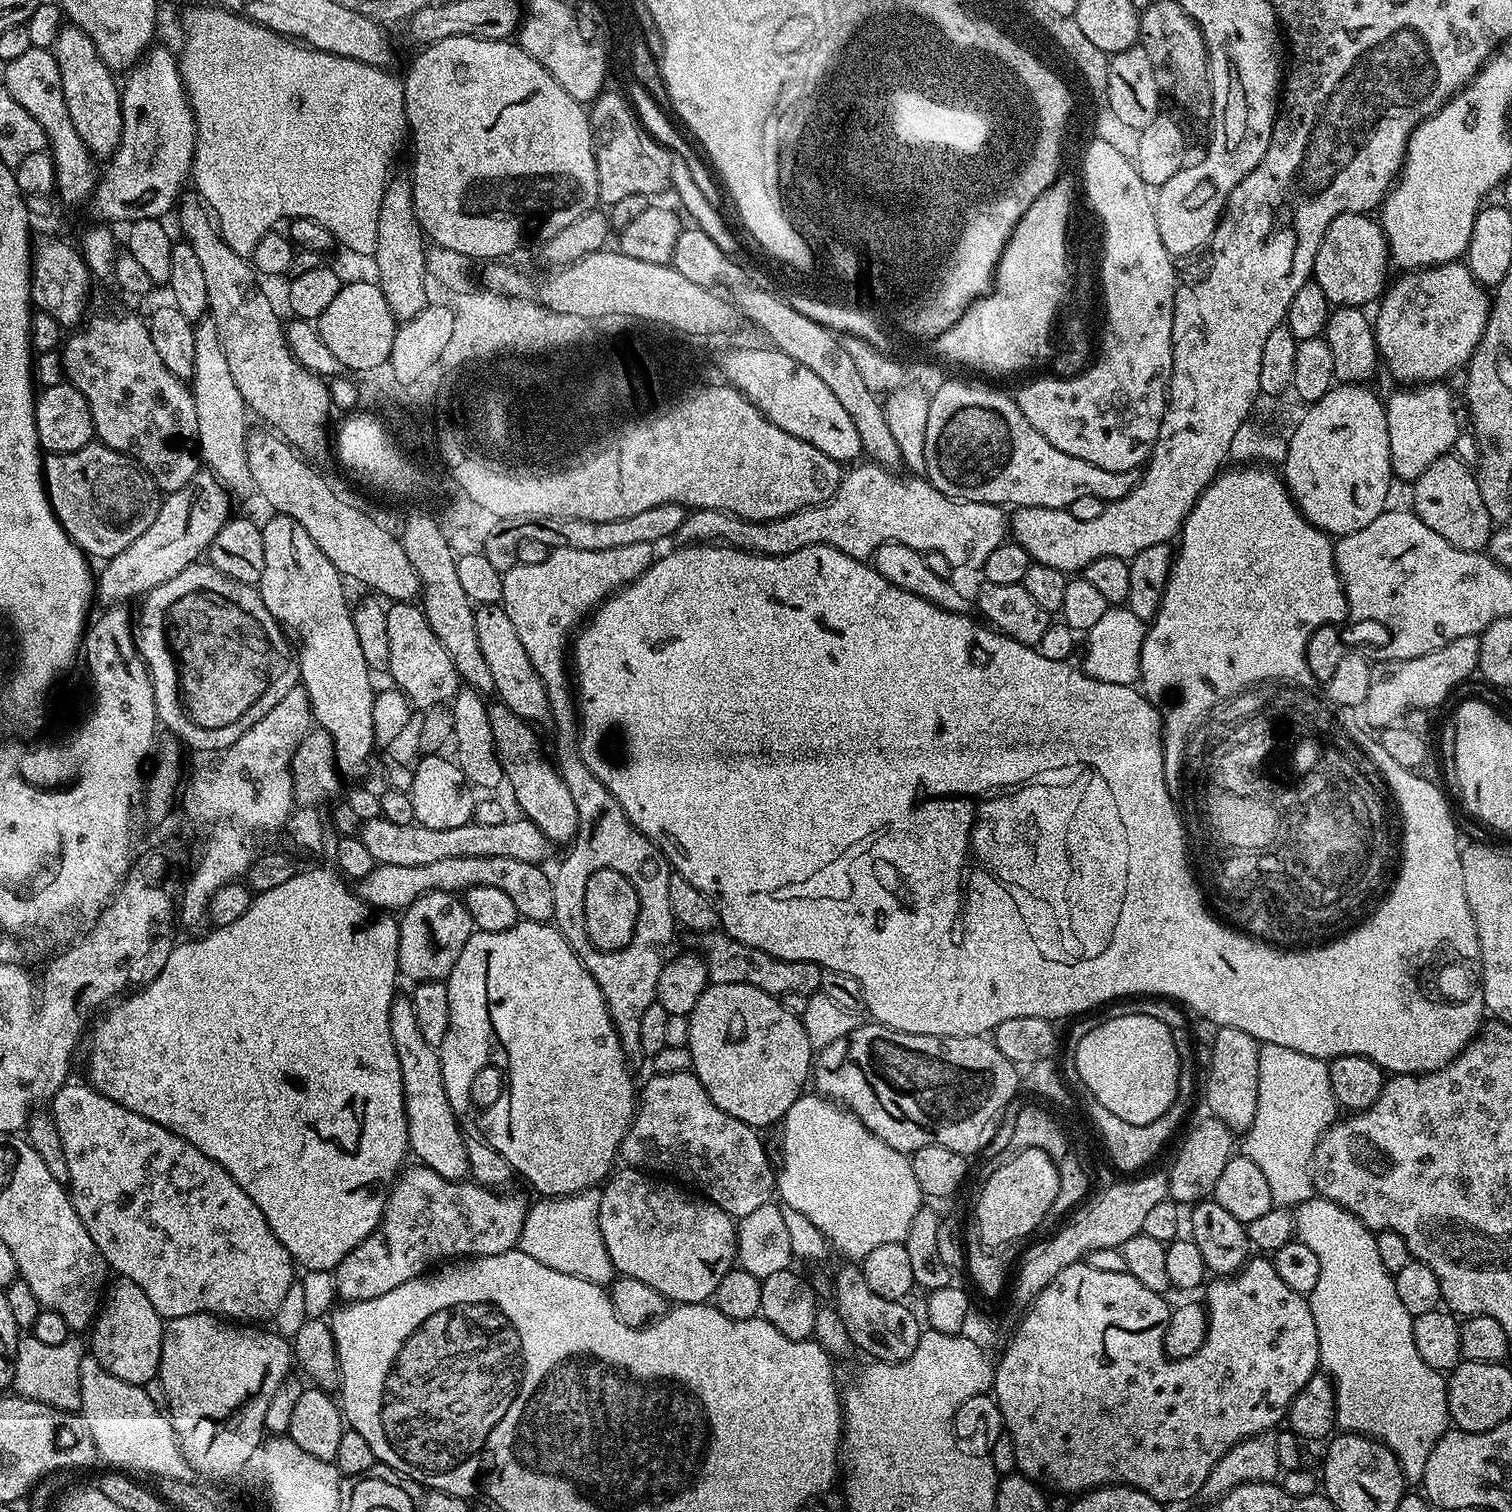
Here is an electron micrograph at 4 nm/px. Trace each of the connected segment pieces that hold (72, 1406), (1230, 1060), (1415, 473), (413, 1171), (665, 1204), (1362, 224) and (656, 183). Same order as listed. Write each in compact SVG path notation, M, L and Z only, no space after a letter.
M31 1334L21 1337L16 1347L13 1391L27 1400L46 1402L56 1409L64 1409L67 1412L79 1411L81 1390L78 1369L83 1355L84 1349L76 1338L70 1338L58 1346L51 1346L37 1340L36 1336Z
M1221 1028L1217 1030L1217 1038L1210 1049L1212 1061L1208 1064L1208 1081L1204 1084L1204 1100L1208 1103L1207 1111L1217 1116L1226 1126L1230 1126L1233 1132L1243 1134L1254 1122L1254 1114L1258 1110L1258 1054L1261 1043L1255 1040L1246 1030L1237 1028Z
M1420 382L1415 386L1404 386L1401 392L1396 392L1392 397L1387 397L1388 409L1388 437L1390 438L1390 458L1392 471L1407 482L1414 482L1438 457L1451 453L1455 440L1461 434L1460 416L1456 413L1456 400L1444 382Z
M416 1162L413 1165L413 1168L405 1167L397 1176L396 1183L388 1189L388 1200L384 1203L380 1225L357 1248L350 1250L350 1254L346 1254L346 1258L342 1258L342 1262L334 1269L336 1295L341 1301L369 1300L390 1294L394 1286L402 1286L402 1282L425 1275L437 1262L493 1256L513 1251L519 1245L522 1226L528 1217L529 1201L524 1201L516 1192L500 1196L504 1194L483 1188L475 1182L447 1180L442 1174L434 1174L434 1170L425 1164Z
M624 1166L621 1169L621 1172L613 1171L603 1185L598 1210L602 1238L617 1273L638 1278L638 1282L646 1282L646 1286L654 1286L654 1290L676 1304L702 1304L711 1301L716 1295L718 1282L722 1282L725 1274L737 1263L737 1221L718 1205L711 1204L708 1199L667 1179L657 1178L639 1168Z
M1343 212L1332 219L1318 246L1312 276L1314 283L1322 286L1329 305L1358 308L1381 299L1389 279L1388 268L1388 240L1379 223L1363 212Z
M623 91L601 92L590 105L588 121L592 127L592 149L596 155L601 205L617 204L622 202L622 198L630 198L630 194L655 198L659 192L667 193L671 189L673 154L643 128L632 101Z

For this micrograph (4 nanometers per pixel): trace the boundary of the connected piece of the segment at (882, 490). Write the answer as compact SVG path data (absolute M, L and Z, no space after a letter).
M860 462L852 468L843 473L840 477L840 485L838 490L832 496L831 500L828 500L824 504L816 504L812 508L803 508L798 510L794 514L789 516L783 516L777 520L743 520L741 516L734 516L722 510L714 510L713 508L697 508L695 510L689 511L688 516L682 522L678 536L679 539L684 539L684 542L716 542L719 541L719 536L725 536L727 543L729 545L735 546L737 548L743 548L746 552L759 552L761 556L785 556L790 554L794 550L802 550L808 544L829 544L834 546L838 550L842 550L842 554L850 554L850 558L855 560L867 561L874 554L874 550L878 550L878 546L883 544L889 544L897 540L902 542L906 546L910 546L914 550L919 552L937 552L938 554L943 554L946 557L946 562L952 564L953 569L960 570L960 568L976 568L976 570L983 569L984 563L986 562L986 557L991 554L994 550L994 546L1005 543L1006 537L1010 532L1010 520L1006 515L1005 509L998 504L987 504L986 502L970 502L969 500L953 500L950 496L944 496L939 492L927 478L921 478L916 474L908 474L908 477L903 480L902 477L896 476L895 471L882 468L878 464L871 462Z

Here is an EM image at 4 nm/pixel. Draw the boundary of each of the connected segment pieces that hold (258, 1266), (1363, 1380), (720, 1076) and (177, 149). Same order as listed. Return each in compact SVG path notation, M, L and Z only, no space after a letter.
M65 1082L56 1091L50 1101L50 1111L58 1130L58 1138L62 1138L62 1151L66 1153L66 1167L70 1170L70 1178L66 1185L68 1195L72 1199L78 1218L85 1224L107 1267L116 1276L125 1276L130 1278L130 1282L142 1286L142 1294L150 1298L154 1310L158 1310L158 1314L165 1321L189 1316L195 1312L210 1312L213 1316L227 1318L232 1322L271 1321L276 1315L278 1306L282 1306L282 1298L286 1298L286 1290L290 1290L290 1286L297 1279L297 1269L286 1246L278 1242L274 1230L268 1225L262 1210L258 1210L250 1194L246 1194L246 1190L242 1190L242 1186L238 1186L238 1182L234 1182L234 1178L230 1178L230 1174L222 1166L218 1166L218 1162L206 1158L202 1150L186 1142L178 1134L158 1126L158 1122L150 1122L150 1118L142 1114L134 1114L134 1110L126 1110L126 1106L106 1098L87 1082L72 1083Z
M1313 1198L1295 1205L1294 1219L1296 1222L1295 1239L1300 1240L1306 1246L1310 1246L1310 1250L1314 1250L1315 1256L1318 1257L1318 1282L1315 1283L1314 1290L1307 1293L1306 1299L1310 1306L1310 1314L1314 1314L1314 1326L1318 1330L1320 1368L1330 1377L1334 1389L1336 1420L1341 1424L1341 1429L1344 1432L1358 1432L1362 1436L1370 1436L1374 1440L1381 1440L1396 1455L1400 1463L1400 1469L1404 1471L1405 1481L1423 1481L1424 1471L1426 1470L1426 1458L1430 1458L1430 1450L1434 1450L1434 1446L1450 1428L1448 1381L1445 1373L1426 1366L1426 1362L1422 1362L1422 1354L1418 1354L1418 1346L1414 1346L1414 1328L1412 1326L1414 1317L1408 1313L1406 1306L1402 1306L1401 1300L1398 1299L1395 1275L1388 1272L1386 1266L1382 1266L1382 1258L1378 1255L1376 1233L1372 1229L1367 1228L1350 1210L1346 1210L1342 1206L1338 1206L1334 1202L1323 1198Z
M709 983L704 993L698 998L692 1012L687 1015L689 1020L689 1038L686 1047L692 1055L691 1071L695 1072L697 1078L702 1082L706 1094L710 1094L714 1106L726 1110L726 1114L738 1118L738 1122L746 1122L750 1127L757 1130L764 1130L767 1124L779 1125L783 1121L784 1116L790 1110L790 1106L794 1106L796 1099L805 1091L804 1083L809 1083L810 1073L814 1067L814 1049L804 1029L803 1019L797 1013L795 1016L790 1009L783 1008L780 1004L783 1003L777 997L766 994L758 986Z
M157 46L149 47L148 51L132 65L131 68L127 69L126 75L128 76L125 80L122 80L122 87L120 89L120 105L122 106L122 138L118 142L116 147L116 152L111 158L107 161L108 164L103 165L102 175L96 181L96 189L92 191L90 197L90 205L96 211L97 221L100 222L112 222L108 220L117 220L121 226L127 225L133 220L160 220L164 218L164 215L168 211L175 209L178 204L178 199L180 198L182 191L184 189L184 180L189 179L190 173L192 171L192 159L196 153L196 119L192 113L192 107L188 101L188 95L184 89L184 83L180 77L180 66L177 60L177 57L174 55L174 52L171 52L168 48L156 48Z

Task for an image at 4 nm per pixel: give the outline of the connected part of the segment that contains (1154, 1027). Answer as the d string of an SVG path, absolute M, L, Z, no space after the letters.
M1128 1011L1124 1016L1104 1019L1104 1028L1096 1028L1096 1032L1080 1044L1079 1083L1084 1083L1086 1092L1096 1092L1096 1096L1100 1096L1114 1114L1126 1114L1134 1118L1136 1124L1151 1122L1168 1109L1170 1102L1178 1099L1180 1052L1176 1049L1176 1042L1177 1037L1156 1016Z

